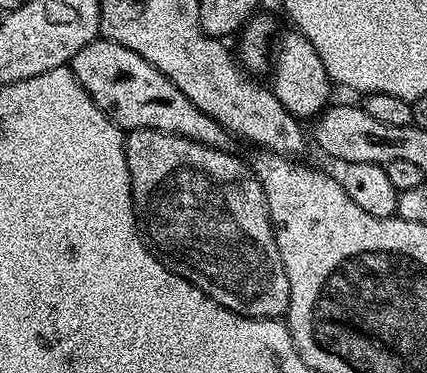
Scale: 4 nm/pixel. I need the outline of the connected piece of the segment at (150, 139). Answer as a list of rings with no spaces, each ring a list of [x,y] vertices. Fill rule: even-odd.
[[[163,130],[130,131],[126,135],[123,147],[125,148],[127,167],[131,177],[131,204],[135,207],[135,217],[146,241],[158,251],[162,261],[166,262],[176,274],[179,274],[185,280],[189,280],[197,288],[201,288],[201,292],[208,294],[217,304],[221,304],[227,310],[231,310],[243,318],[282,319],[286,315],[289,300],[291,299],[289,276],[285,276],[285,264],[281,260],[281,252],[277,248],[275,227],[271,224],[263,185],[257,180],[254,169],[248,163],[246,166],[241,159],[234,158],[234,153],[225,150],[214,150],[211,146],[194,142],[188,138],[182,138],[180,134],[166,134]]]

